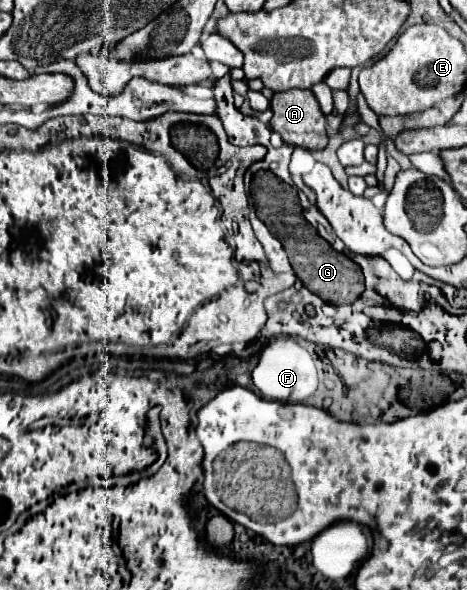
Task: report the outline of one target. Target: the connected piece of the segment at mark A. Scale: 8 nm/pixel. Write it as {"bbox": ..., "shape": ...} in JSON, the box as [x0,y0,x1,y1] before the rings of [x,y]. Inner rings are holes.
{"bbox":[271,90,327,150],"shape":[[[289,90],[279,94],[275,92],[271,98],[271,110],[271,128],[283,138],[285,144],[301,146],[307,150],[323,150],[327,146],[327,120],[311,90]]]}

